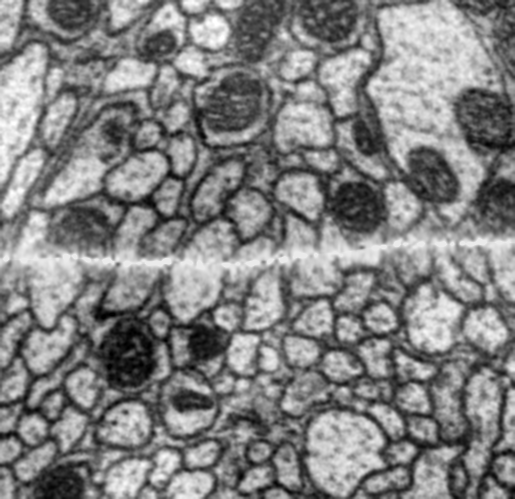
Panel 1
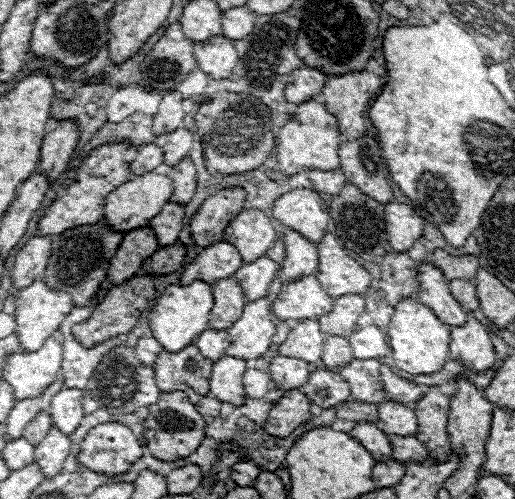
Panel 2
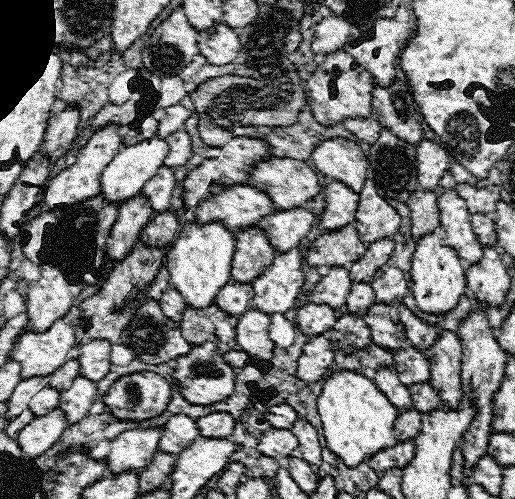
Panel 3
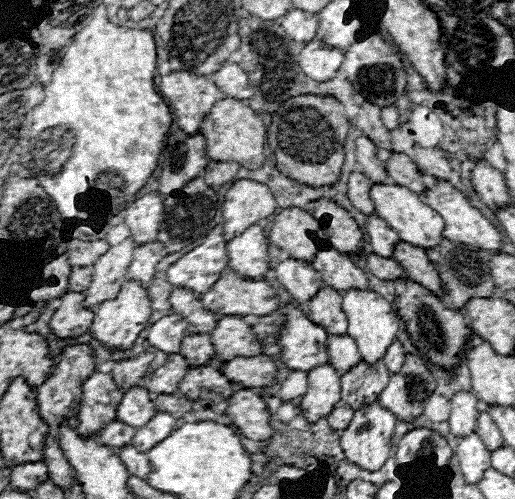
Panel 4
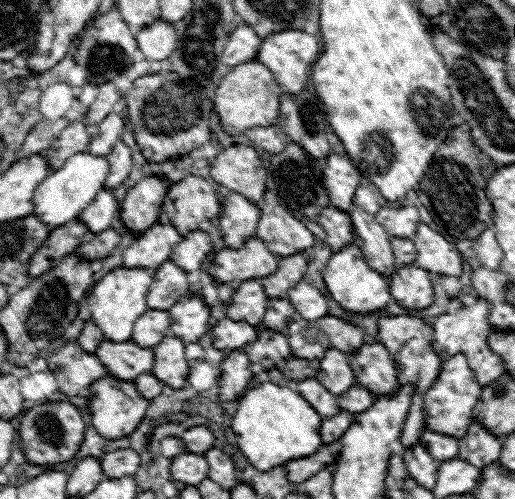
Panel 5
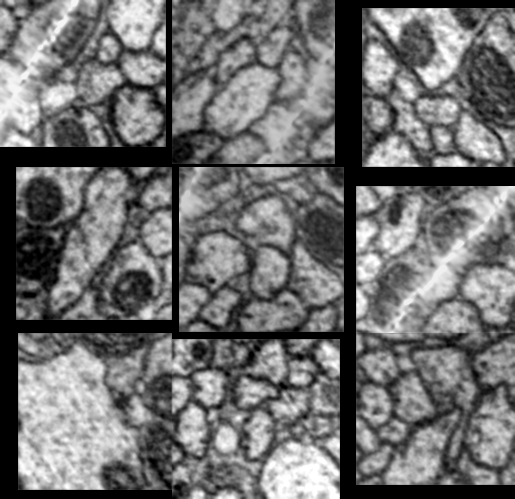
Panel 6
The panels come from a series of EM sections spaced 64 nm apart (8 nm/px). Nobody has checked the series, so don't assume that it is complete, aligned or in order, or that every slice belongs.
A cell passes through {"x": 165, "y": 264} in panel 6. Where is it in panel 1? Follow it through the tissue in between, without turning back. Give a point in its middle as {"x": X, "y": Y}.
{"x": 212, "y": 32}

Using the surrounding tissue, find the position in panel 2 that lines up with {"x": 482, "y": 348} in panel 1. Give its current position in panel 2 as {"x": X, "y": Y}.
{"x": 469, "y": 375}

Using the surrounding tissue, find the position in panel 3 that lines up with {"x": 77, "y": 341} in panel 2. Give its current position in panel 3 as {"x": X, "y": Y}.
{"x": 89, "y": 318}

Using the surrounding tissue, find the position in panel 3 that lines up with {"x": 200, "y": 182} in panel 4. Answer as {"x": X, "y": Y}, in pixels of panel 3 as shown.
{"x": 382, "y": 131}

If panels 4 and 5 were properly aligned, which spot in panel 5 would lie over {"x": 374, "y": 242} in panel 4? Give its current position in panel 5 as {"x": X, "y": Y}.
{"x": 113, "y": 212}

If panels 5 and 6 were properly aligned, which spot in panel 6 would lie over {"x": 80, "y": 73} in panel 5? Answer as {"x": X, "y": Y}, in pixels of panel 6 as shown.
{"x": 106, "y": 300}

